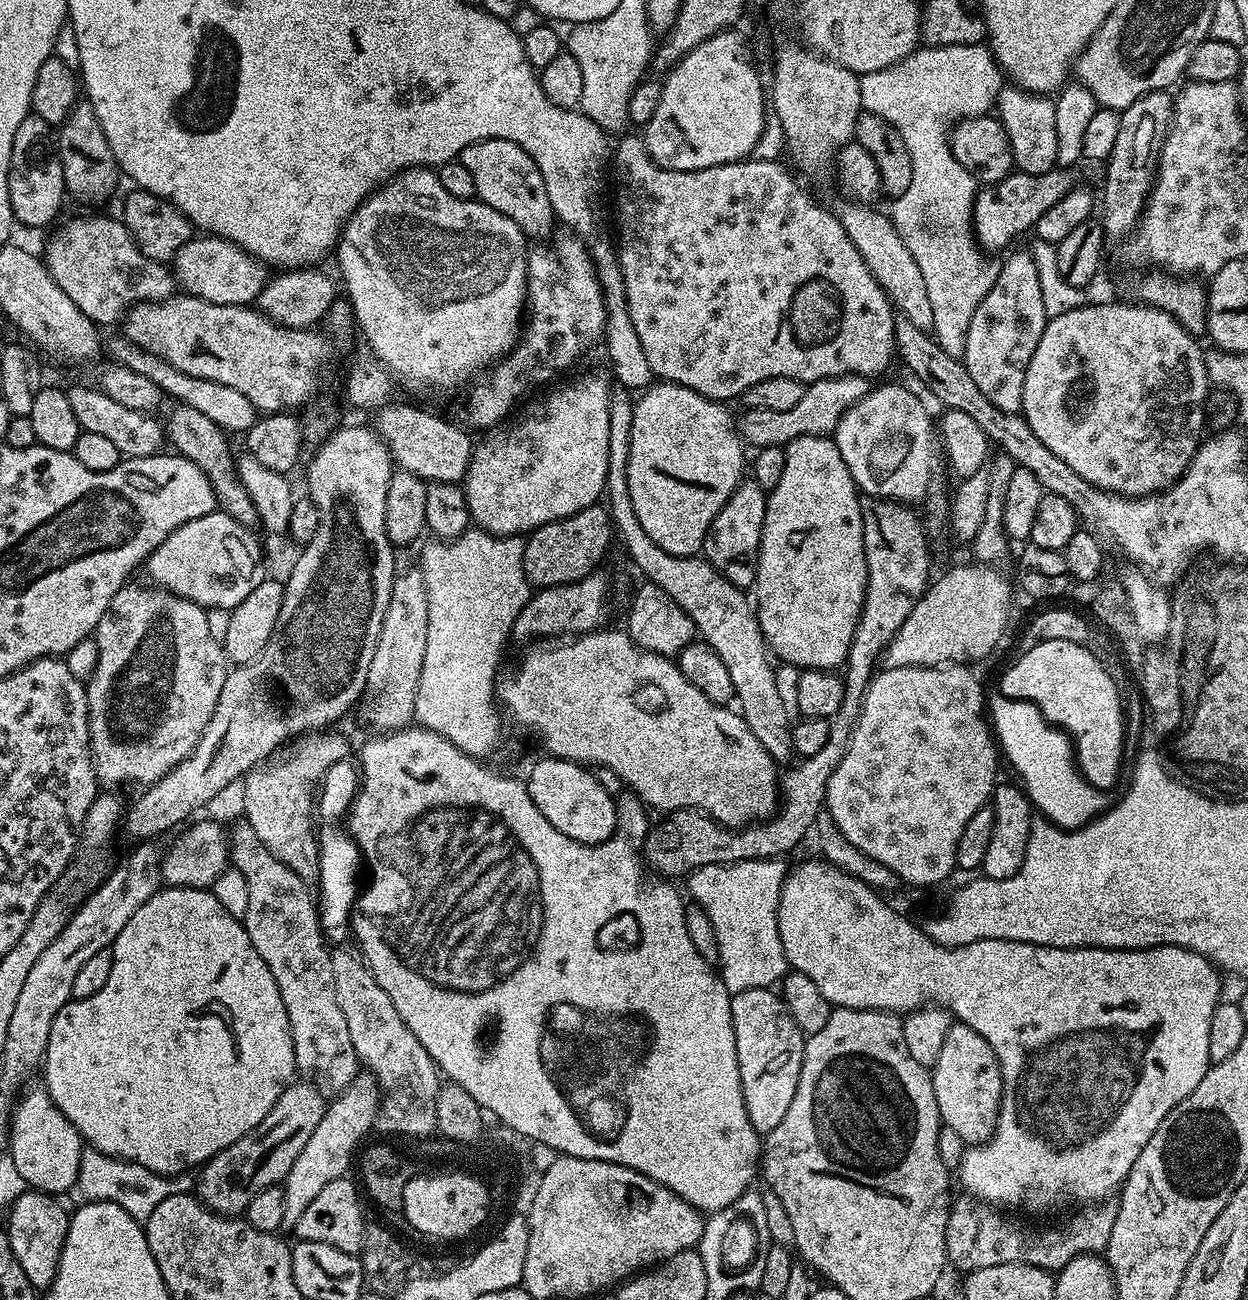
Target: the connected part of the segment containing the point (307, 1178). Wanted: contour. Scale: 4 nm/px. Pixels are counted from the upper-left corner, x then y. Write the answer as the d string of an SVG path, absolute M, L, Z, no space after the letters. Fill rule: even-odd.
M361 1071L350 1082L350 1086L339 1093L338 1098L327 1105L322 1122L314 1129L306 1141L302 1154L294 1158L294 1166L290 1166L290 1174L282 1182L286 1194L286 1210L283 1212L282 1229L295 1229L298 1218L302 1218L306 1206L314 1202L314 1197L330 1182L341 1179L348 1167L353 1167L354 1157L361 1147L360 1139L372 1128L372 1123L378 1120L382 1108L380 1083L373 1078L371 1072ZM357 1147L357 1148L356 1148ZM353 1155L353 1156L352 1156Z

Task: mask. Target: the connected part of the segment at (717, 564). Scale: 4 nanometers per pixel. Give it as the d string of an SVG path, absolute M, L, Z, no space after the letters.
M751 478L741 480L734 490L734 494L718 512L718 518L710 522L710 530L704 539L702 549L703 559L718 570L734 586L745 590L751 589L758 574L758 554L762 542L762 526L766 518L768 497L766 489L758 486L758 482Z

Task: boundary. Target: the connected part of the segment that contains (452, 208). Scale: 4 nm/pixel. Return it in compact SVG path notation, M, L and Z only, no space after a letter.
M427 167L407 168L376 189L371 196L367 196L344 223L340 239L336 242L334 257L336 256L336 264L340 267L339 279L342 281L343 291L344 288L348 291L346 299L352 305L355 327L358 332L360 328L361 334L368 339L368 344L372 347L371 355L397 381L405 380L406 383L417 384L420 388L456 388L463 380L471 381L477 374L491 369L497 360L507 356L516 347L522 335L522 321L526 316L529 251L530 244L524 232L514 222L510 222L506 214L494 210L494 206L483 204L478 198L454 198L454 194L450 194L442 186L439 175L431 167Z

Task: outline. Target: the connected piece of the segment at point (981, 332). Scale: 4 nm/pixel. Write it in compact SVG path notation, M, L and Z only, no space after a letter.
M1031 251L1005 255L1000 273L990 286L990 294L978 302L974 318L970 318L970 330L966 330L966 350L963 354L970 378L986 394L986 398L1002 412L1019 413L1023 409L1022 390L1026 382L1026 370L1034 350L1038 350L1038 338L1046 330L1050 317L1042 303L1042 288L1038 286L1038 266L1034 266Z

